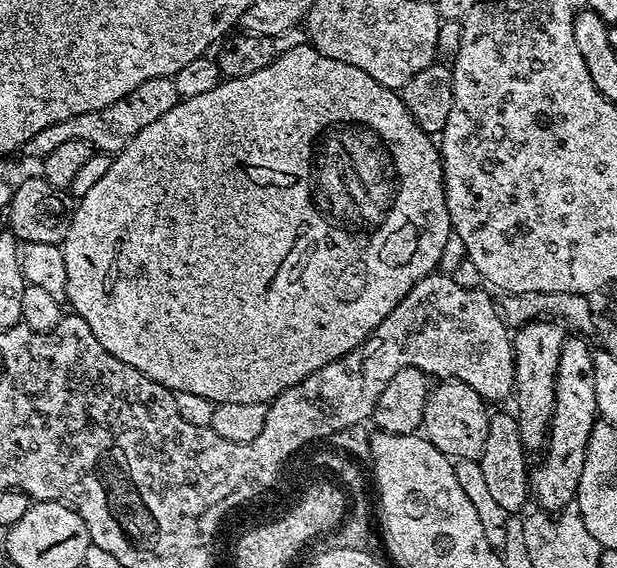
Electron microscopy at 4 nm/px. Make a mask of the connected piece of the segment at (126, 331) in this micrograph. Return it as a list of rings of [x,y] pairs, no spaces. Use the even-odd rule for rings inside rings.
[[[302,43],[302,44],[303,44],[303,45],[295,45],[295,46],[293,46],[293,47],[292,47],[292,49],[287,49],[287,50],[285,50],[285,51],[284,51],[284,53],[283,53],[283,50],[282,50],[282,52],[280,52],[280,53],[279,53],[279,54],[278,54],[278,55],[276,55],[276,57],[274,57],[274,58],[273,58],[273,60],[272,60],[272,61],[271,61],[271,62],[270,62],[270,63],[269,63],[269,65],[268,65],[268,66],[267,66],[267,67],[261,67],[261,71],[253,71],[253,75],[245,75],[245,76],[244,76],[244,77],[242,77],[242,78],[241,78],[241,79],[223,79],[223,80],[220,80],[220,83],[219,83],[219,85],[218,85],[218,86],[217,86],[217,87],[213,87],[213,91],[205,91],[205,95],[193,95],[193,96],[192,96],[192,97],[189,97],[189,98],[186,98],[186,99],[180,99],[180,100],[179,100],[179,101],[178,101],[178,102],[177,102],[177,103],[176,103],[176,105],[175,105],[175,106],[174,106],[174,107],[172,107],[172,109],[170,109],[170,110],[169,110],[169,111],[165,111],[165,115],[161,115],[161,119],[157,119],[157,123],[149,123],[149,127],[145,127],[145,128],[144,128],[144,129],[142,129],[142,130],[141,130],[141,131],[140,131],[140,133],[138,133],[138,134],[137,134],[137,135],[133,135],[133,139],[132,139],[132,140],[131,140],[131,142],[129,142],[129,144],[128,144],[128,145],[126,145],[126,147],[125,147],[125,148],[123,148],[123,150],[121,150],[121,151],[120,151],[120,152],[119,152],[119,153],[116,153],[116,154],[114,154],[114,156],[112,156],[112,159],[111,159],[111,166],[110,166],[110,167],[109,167],[109,171],[105,171],[105,175],[104,175],[104,177],[103,177],[103,178],[101,178],[101,179],[100,179],[100,180],[99,180],[99,182],[98,182],[98,183],[96,183],[96,184],[95,184],[95,186],[93,186],[93,187],[92,187],[92,188],[91,188],[91,190],[90,190],[90,191],[85,191],[85,195],[84,195],[84,196],[83,196],[83,197],[80,197],[80,198],[78,198],[78,201],[77,201],[77,204],[76,204],[76,205],[75,205],[75,206],[74,206],[74,208],[72,208],[72,211],[71,211],[71,222],[70,222],[70,223],[69,223],[69,231],[68,231],[68,232],[67,232],[67,234],[66,234],[66,235],[65,235],[65,239],[64,239],[64,240],[63,240],[63,243],[62,243],[62,246],[61,246],[61,248],[62,248],[62,250],[63,250],[63,254],[64,254],[64,255],[65,255],[65,275],[66,275],[66,276],[67,276],[67,299],[66,299],[66,304],[67,304],[67,305],[68,305],[68,306],[70,306],[70,305],[71,305],[71,306],[70,306],[70,308],[71,308],[71,309],[72,309],[72,310],[73,310],[73,311],[74,311],[74,312],[75,312],[75,314],[76,314],[76,315],[78,315],[78,317],[80,317],[80,318],[81,318],[81,319],[85,319],[85,323],[89,323],[89,331],[93,331],[93,335],[97,335],[97,343],[101,343],[101,347],[105,347],[105,351],[109,351],[109,355],[113,355],[113,356],[114,356],[114,357],[116,357],[116,358],[117,358],[117,359],[121,359],[121,363],[129,363],[129,367],[137,367],[137,371],[141,371],[141,375],[149,375],[149,379],[153,379],[153,380],[154,380],[154,381],[156,381],[156,382],[157,382],[157,383],[161,383],[161,384],[162,384],[162,385],[164,385],[164,387],[166,387],[166,389],[169,389],[169,390],[171,390],[171,392],[172,392],[172,393],[174,393],[174,394],[176,394],[176,393],[184,393],[184,392],[185,392],[185,391],[189,391],[189,392],[190,392],[190,393],[192,393],[192,394],[193,394],[193,395],[202,395],[202,396],[203,396],[203,397],[204,397],[204,399],[209,399],[209,400],[210,400],[210,401],[214,401],[214,402],[215,402],[215,404],[216,404],[216,405],[220,405],[220,404],[221,404],[221,403],[261,403],[261,404],[262,404],[262,405],[267,405],[267,404],[268,404],[268,403],[270,403],[270,402],[271,402],[271,401],[272,401],[272,400],[274,400],[274,398],[275,398],[275,397],[277,397],[277,396],[279,396],[279,395],[281,395],[281,393],[282,393],[282,392],[283,392],[283,391],[285,391],[285,389],[286,389],[286,388],[289,388],[289,387],[293,387],[293,385],[294,385],[294,384],[297,384],[297,383],[301,383],[301,382],[302,382],[302,381],[304,381],[304,380],[305,380],[305,378],[307,378],[307,377],[308,377],[308,376],[309,376],[309,375],[313,375],[313,371],[317,371],[317,370],[318,370],[318,369],[320,369],[320,368],[321,368],[321,367],[325,367],[325,363],[333,363],[333,359],[337,359],[337,358],[338,358],[338,357],[340,357],[340,356],[341,356],[341,355],[345,355],[345,354],[346,354],[346,353],[348,353],[348,352],[349,352],[349,351],[353,351],[353,350],[354,350],[354,349],[355,349],[355,348],[357,348],[357,347],[358,347],[358,346],[359,346],[359,345],[361,345],[361,344],[362,344],[362,343],[363,343],[363,341],[364,341],[364,340],[365,340],[365,338],[366,338],[366,337],[367,337],[367,336],[369,336],[369,335],[370,335],[370,334],[371,334],[371,332],[373,332],[373,330],[374,330],[374,329],[376,329],[376,327],[378,327],[378,325],[379,325],[379,324],[380,324],[380,323],[381,323],[381,319],[385,319],[385,315],[389,315],[389,311],[393,311],[393,307],[397,307],[397,303],[401,303],[401,299],[402,299],[402,298],[403,298],[403,297],[404,297],[404,295],[405,295],[405,294],[407,294],[407,293],[408,293],[408,291],[409,291],[409,290],[410,290],[410,289],[412,289],[412,287],[413,287],[413,286],[415,286],[415,285],[416,285],[416,284],[417,284],[417,282],[418,282],[418,281],[420,281],[420,280],[421,280],[421,279],[425,279],[425,278],[426,278],[426,277],[428,277],[428,276],[429,276],[429,275],[430,275],[430,273],[434,273],[434,272],[436,272],[436,270],[438,270],[438,269],[439,269],[439,268],[440,268],[440,261],[441,261],[441,259],[442,259],[442,251],[444,251],[444,249],[445,249],[445,247],[446,247],[446,243],[447,243],[447,241],[448,241],[448,240],[450,240],[450,238],[451,238],[451,237],[452,237],[452,236],[453,236],[453,230],[452,230],[452,228],[451,228],[451,220],[450,220],[450,219],[449,219],[449,211],[448,211],[448,210],[447,210],[447,200],[446,200],[446,199],[445,199],[445,191],[444,191],[444,190],[443,190],[443,158],[442,158],[442,157],[440,157],[440,156],[439,156],[439,147],[438,147],[438,144],[436,144],[436,142],[435,142],[435,141],[434,141],[434,140],[433,140],[433,137],[432,137],[432,134],[430,134],[430,133],[426,133],[426,132],[425,132],[425,130],[424,130],[424,129],[422,129],[422,128],[421,128],[421,127],[417,127],[417,123],[416,123],[416,122],[415,122],[415,120],[414,120],[414,119],[413,119],[413,117],[412,117],[412,116],[411,116],[411,115],[409,115],[409,111],[408,111],[408,110],[407,110],[407,108],[406,108],[406,107],[405,107],[405,103],[404,103],[404,102],[403,102],[403,98],[402,98],[402,96],[400,96],[400,94],[399,94],[399,93],[398,93],[398,92],[396,92],[396,90],[393,90],[393,89],[390,89],[390,88],[389,88],[389,87],[385,87],[385,86],[384,86],[384,85],[382,85],[382,84],[381,84],[381,83],[377,83],[377,79],[373,79],[373,78],[372,78],[372,77],[371,77],[371,76],[369,76],[369,75],[365,75],[365,71],[361,71],[361,67],[349,67],[349,63],[341,63],[341,62],[340,62],[340,61],[338,61],[338,60],[337,60],[337,59],[329,59],[329,58],[328,58],[328,57],[326,57],[326,56],[325,56],[325,55],[321,55],[321,54],[320,54],[320,53],[318,53],[318,51],[317,51],[317,50],[315,50],[315,49],[312,49],[312,48],[311,48],[311,46],[310,46],[310,44],[307,44],[307,43]],[[330,125],[343,125],[343,126],[341,126],[341,127],[340,127],[340,129],[331,129],[331,130],[329,130],[329,131],[328,131],[328,133],[327,133],[327,134],[325,134],[325,135],[324,135],[324,137],[323,137],[323,138],[321,138],[321,139],[320,139],[320,141],[319,141],[319,150],[317,150],[317,151],[316,151],[316,153],[315,153],[315,193],[316,193],[316,195],[317,195],[317,196],[319,196],[319,209],[320,209],[320,211],[321,211],[321,212],[323,212],[323,213],[332,213],[332,215],[333,215],[333,216],[335,216],[335,217],[336,217],[336,219],[337,219],[337,220],[339,220],[339,221],[344,221],[344,223],[345,223],[345,224],[347,224],[347,225],[375,225],[375,224],[377,224],[377,223],[378,223],[378,221],[379,221],[379,220],[381,220],[381,219],[382,219],[382,217],[383,217],[383,212],[385,212],[385,211],[386,211],[386,209],[387,209],[387,200],[389,200],[389,199],[390,199],[390,197],[391,197],[391,185],[390,185],[390,183],[389,183],[389,182],[387,182],[387,161],[386,161],[386,159],[385,159],[385,158],[383,158],[383,149],[382,149],[382,147],[381,147],[381,146],[379,146],[379,141],[378,141],[378,139],[377,139],[377,138],[375,138],[375,137],[374,137],[374,135],[373,135],[373,134],[371,134],[371,133],[370,133],[370,131],[369,131],[369,130],[367,130],[367,129],[372,129],[372,131],[373,131],[373,132],[375,132],[375,133],[376,133],[376,135],[377,135],[377,136],[379,136],[379,137],[380,137],[380,139],[381,139],[381,140],[383,140],[383,141],[384,141],[384,143],[385,143],[385,144],[387,144],[387,153],[388,153],[388,155],[389,155],[389,156],[391,156],[391,165],[392,165],[392,167],[393,167],[393,168],[395,168],[395,177],[396,177],[396,179],[397,179],[397,180],[399,180],[399,186],[397,186],[397,187],[396,187],[396,189],[395,189],[395,198],[393,198],[393,199],[392,199],[392,201],[391,201],[391,210],[389,210],[389,211],[388,211],[388,213],[387,213],[387,218],[385,218],[385,219],[384,219],[384,221],[383,221],[383,222],[381,222],[381,223],[380,223],[380,225],[379,225],[379,226],[377,226],[377,227],[376,227],[376,229],[375,229],[375,230],[373,230],[373,231],[372,231],[372,233],[363,233],[363,234],[359,234],[359,233],[350,233],[350,231],[349,231],[349,230],[347,230],[347,229],[338,229],[338,227],[337,227],[337,226],[335,226],[335,225],[330,225],[330,223],[329,223],[329,222],[327,222],[327,221],[326,221],[326,219],[325,219],[325,218],[323,218],[323,217],[322,217],[322,215],[321,215],[321,214],[319,214],[319,209],[318,209],[318,207],[317,207],[317,206],[315,206],[315,205],[314,205],[314,203],[313,203],[313,202],[311,202],[311,148],[313,148],[313,147],[314,147],[314,145],[315,145],[315,140],[317,140],[317,139],[318,139],[318,137],[319,137],[319,132],[321,132],[321,131],[322,131],[322,129],[327,129],[327,128],[329,128],[329,127],[330,127]]]

